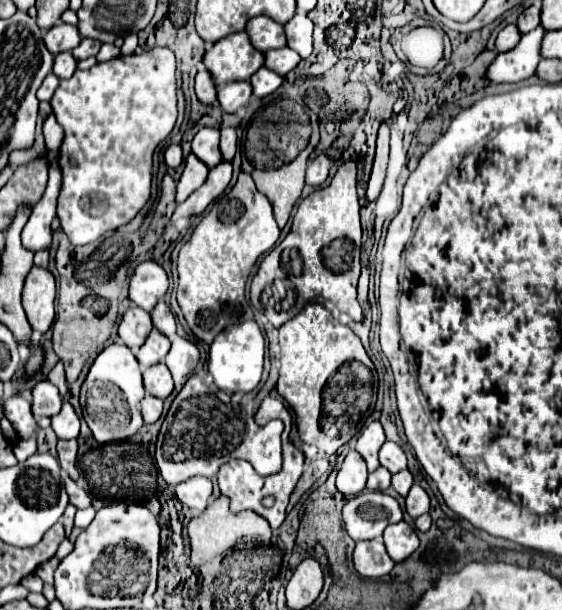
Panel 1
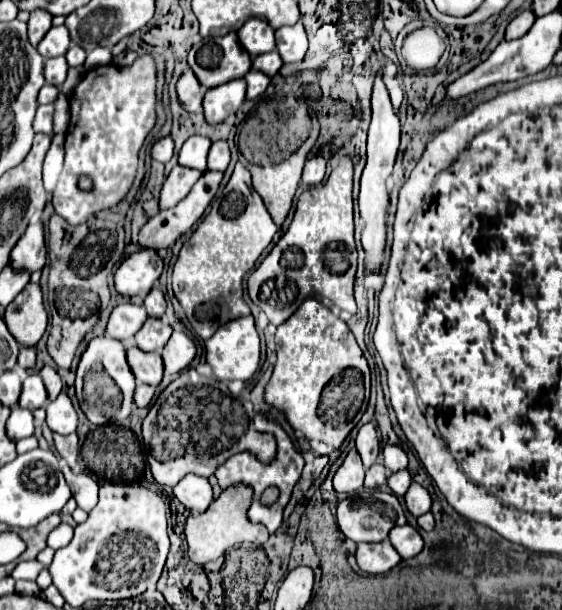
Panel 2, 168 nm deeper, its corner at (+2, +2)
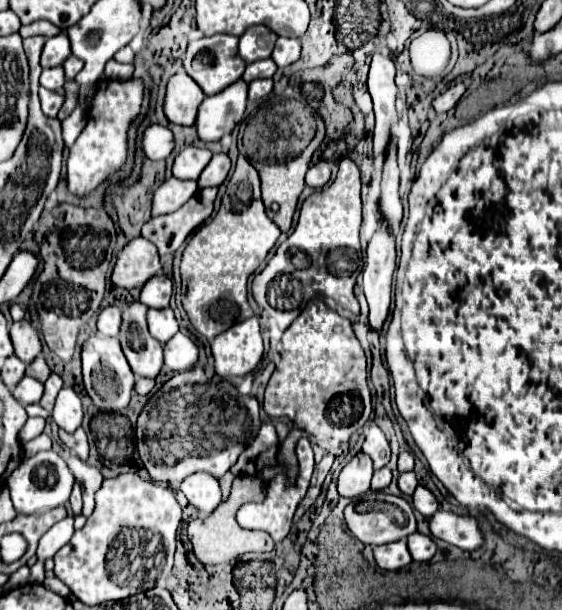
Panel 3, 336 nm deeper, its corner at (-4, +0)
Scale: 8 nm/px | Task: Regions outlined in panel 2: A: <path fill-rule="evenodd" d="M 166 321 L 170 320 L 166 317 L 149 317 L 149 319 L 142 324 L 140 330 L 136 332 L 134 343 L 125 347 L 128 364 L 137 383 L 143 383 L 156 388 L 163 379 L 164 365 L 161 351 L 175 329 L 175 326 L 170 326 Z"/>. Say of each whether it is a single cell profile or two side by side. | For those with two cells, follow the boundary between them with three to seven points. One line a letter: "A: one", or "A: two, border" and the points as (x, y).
A: two, border (134, 342), (141, 349), (160, 353)

